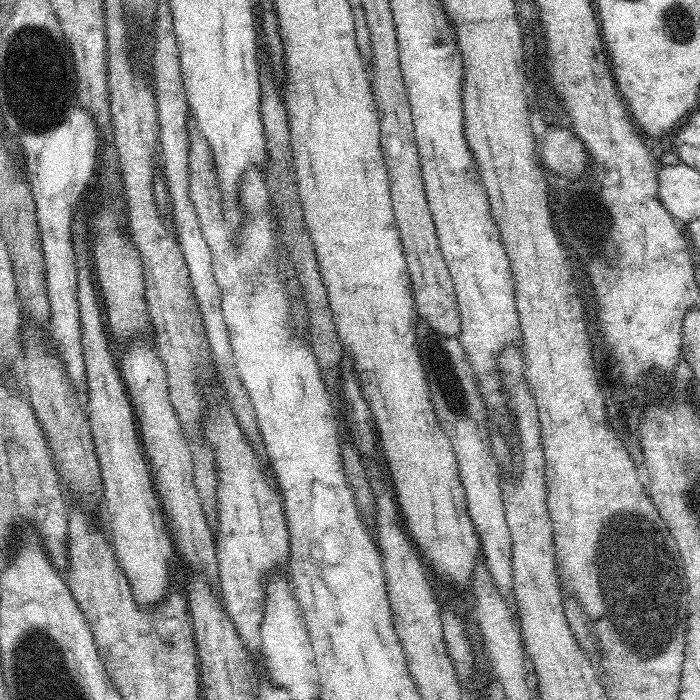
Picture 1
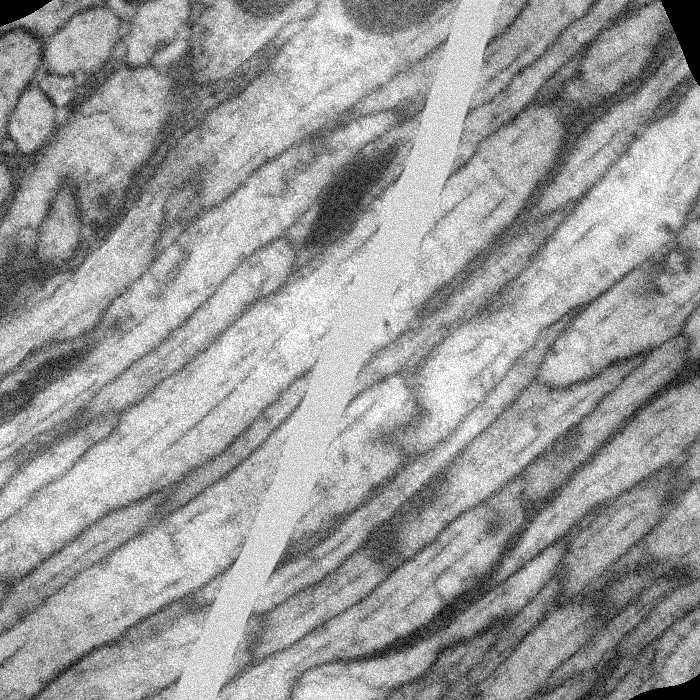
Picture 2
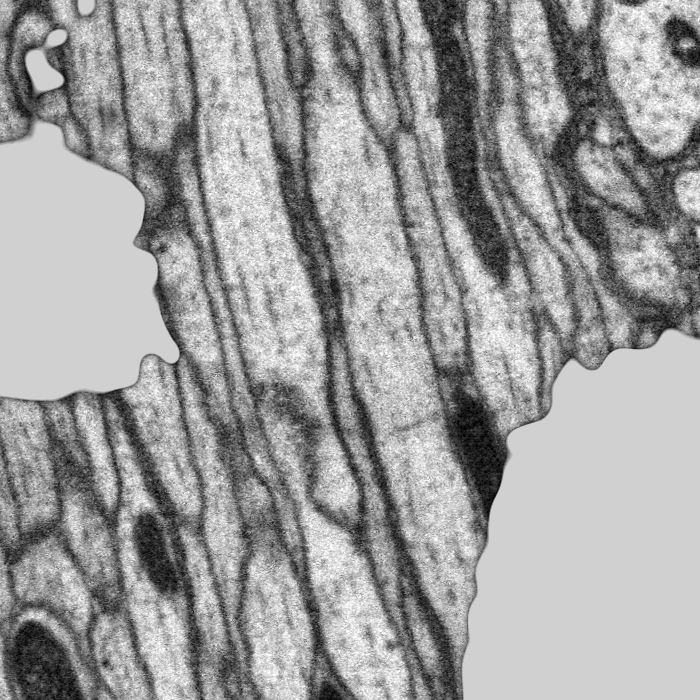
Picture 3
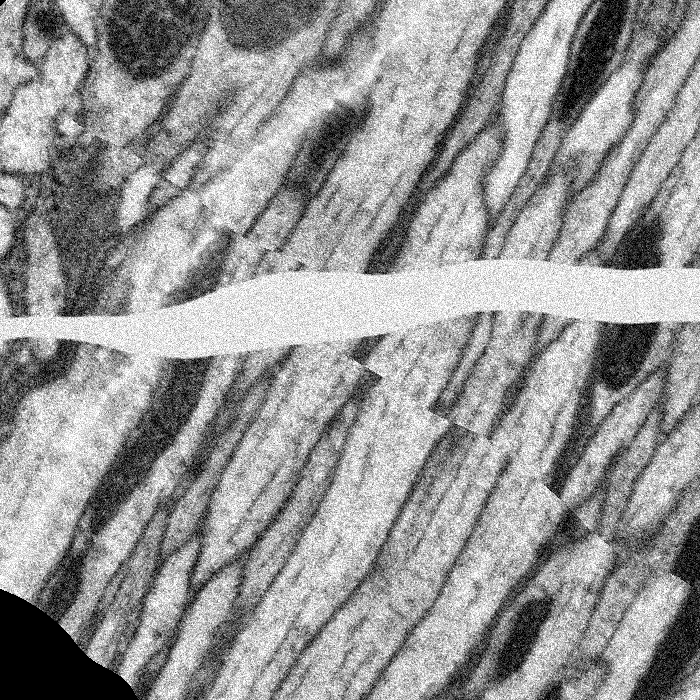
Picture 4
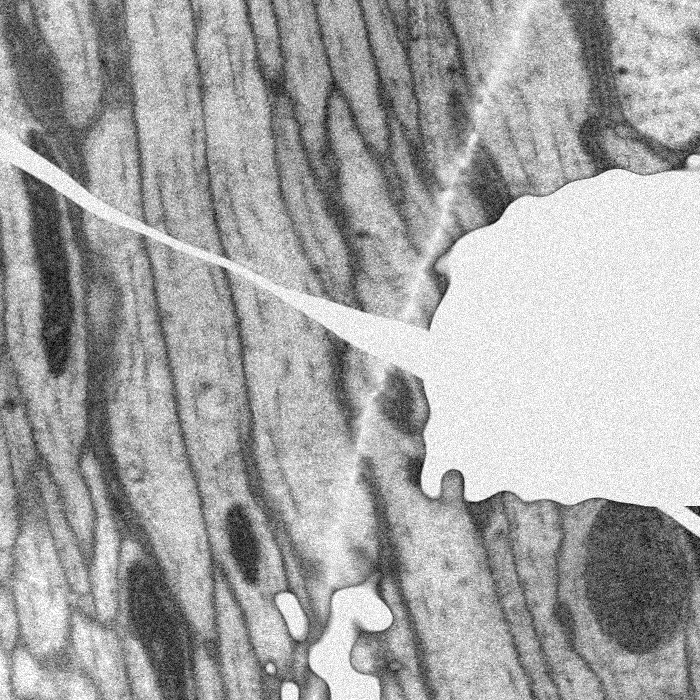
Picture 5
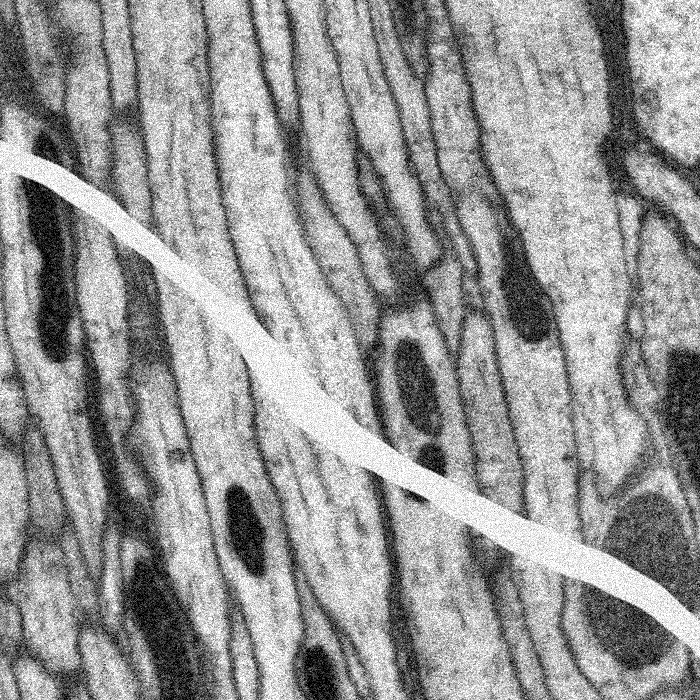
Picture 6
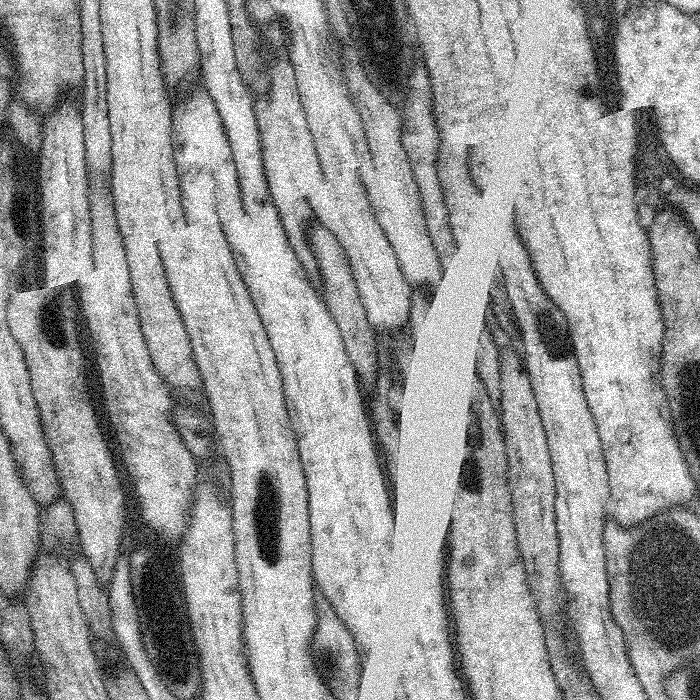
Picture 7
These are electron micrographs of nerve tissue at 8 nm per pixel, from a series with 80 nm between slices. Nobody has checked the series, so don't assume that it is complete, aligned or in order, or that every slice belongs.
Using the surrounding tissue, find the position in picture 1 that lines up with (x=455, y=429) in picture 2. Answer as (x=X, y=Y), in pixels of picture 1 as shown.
(x=242, y=383)

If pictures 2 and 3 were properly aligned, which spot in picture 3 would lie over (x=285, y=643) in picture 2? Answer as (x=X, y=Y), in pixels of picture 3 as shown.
(x=126, y=137)

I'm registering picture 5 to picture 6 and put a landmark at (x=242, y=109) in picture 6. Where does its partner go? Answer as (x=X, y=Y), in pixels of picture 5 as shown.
(x=232, y=107)

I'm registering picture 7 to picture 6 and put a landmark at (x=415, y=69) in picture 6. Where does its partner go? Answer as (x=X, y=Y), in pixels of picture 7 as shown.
(x=381, y=73)

